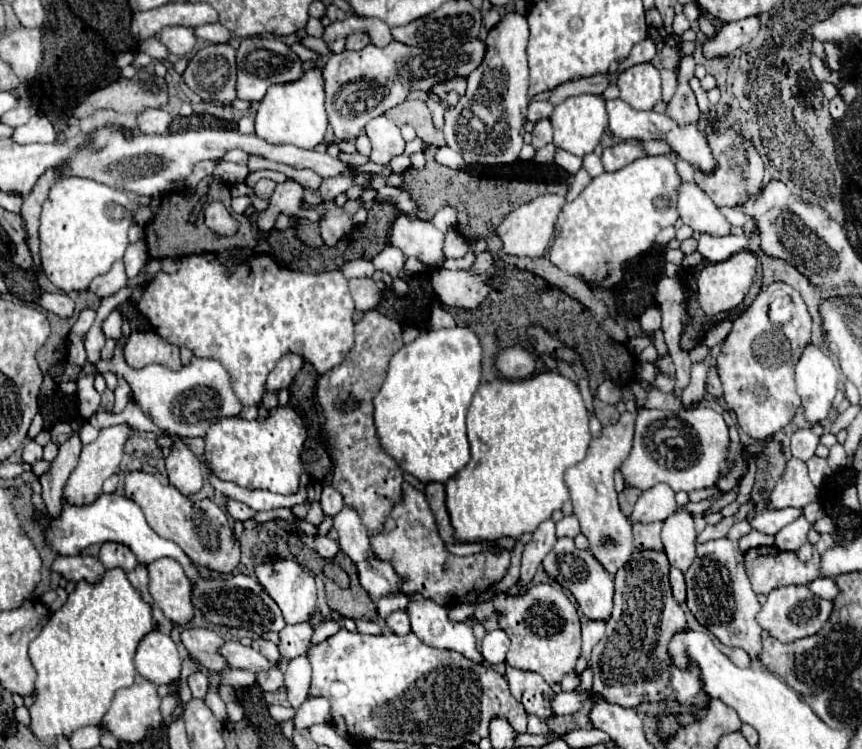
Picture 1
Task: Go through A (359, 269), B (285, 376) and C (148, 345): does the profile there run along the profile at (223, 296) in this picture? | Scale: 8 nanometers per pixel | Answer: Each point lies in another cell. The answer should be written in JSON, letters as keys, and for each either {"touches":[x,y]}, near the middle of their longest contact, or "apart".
{"A":{"touches":[343,274]},"B":{"touches":[279,360]},"C":{"touches":[165,340]}}

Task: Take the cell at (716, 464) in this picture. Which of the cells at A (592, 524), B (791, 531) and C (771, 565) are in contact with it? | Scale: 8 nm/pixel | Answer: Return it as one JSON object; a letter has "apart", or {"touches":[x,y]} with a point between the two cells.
{"A":{"touches":[632,440]},"B":"apart","C":"apart"}

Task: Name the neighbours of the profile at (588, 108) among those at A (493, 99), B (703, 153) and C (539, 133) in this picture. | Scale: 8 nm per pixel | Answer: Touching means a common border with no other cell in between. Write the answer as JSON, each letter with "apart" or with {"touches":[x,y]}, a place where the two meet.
{"A":"apart","B":{"touches":[607,115]},"C":{"touches":[552,130]}}

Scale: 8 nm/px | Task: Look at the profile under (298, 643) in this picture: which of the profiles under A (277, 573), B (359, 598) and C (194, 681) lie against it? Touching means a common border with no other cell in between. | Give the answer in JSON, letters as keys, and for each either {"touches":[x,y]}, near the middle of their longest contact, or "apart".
{"A":{"touches":[296,623]},"B":"apart","C":"apart"}

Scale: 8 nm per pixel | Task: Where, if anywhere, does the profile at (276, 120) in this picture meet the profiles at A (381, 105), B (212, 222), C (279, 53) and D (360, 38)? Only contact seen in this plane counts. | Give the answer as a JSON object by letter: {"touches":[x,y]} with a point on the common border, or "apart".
{"A":{"touches":[324,100]},"B":"apart","C":{"touches":[281,82]},"D":"apart"}

